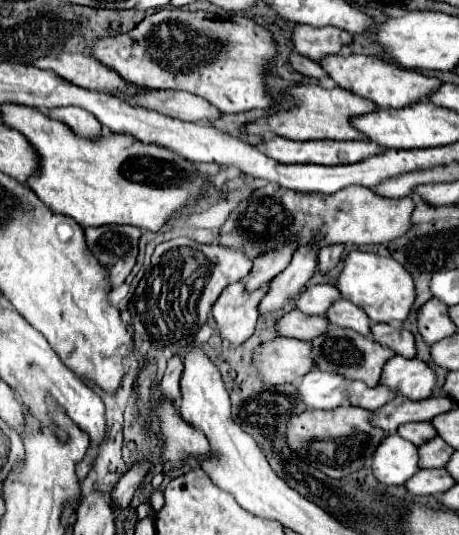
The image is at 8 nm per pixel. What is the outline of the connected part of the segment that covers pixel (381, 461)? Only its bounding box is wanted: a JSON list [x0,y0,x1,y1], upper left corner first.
[373,434,419,484]

